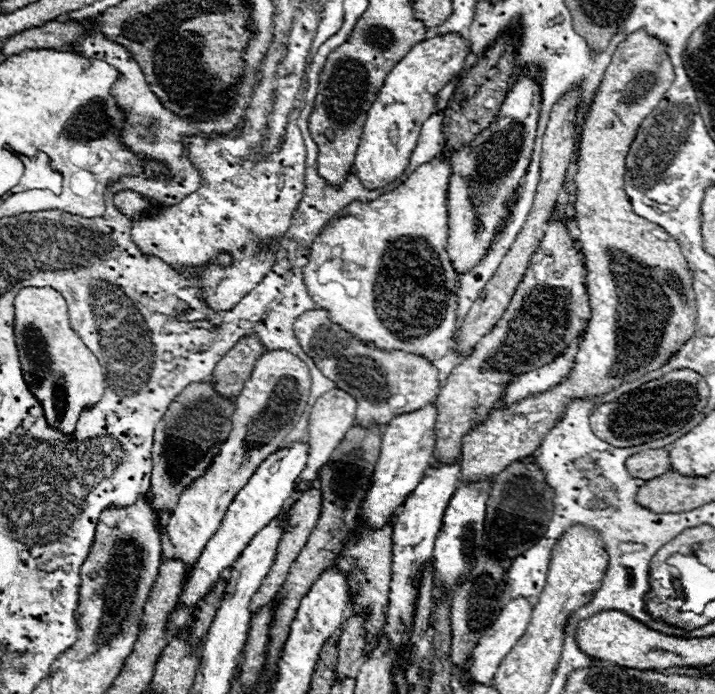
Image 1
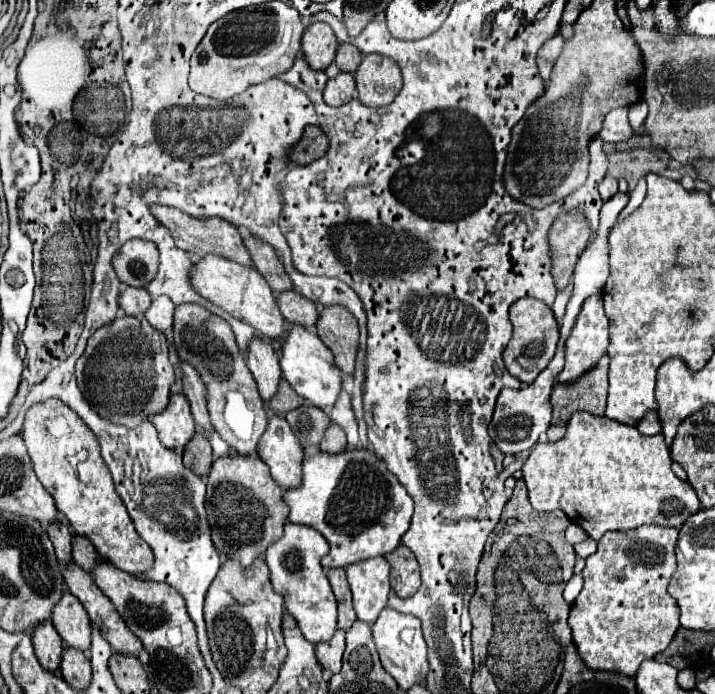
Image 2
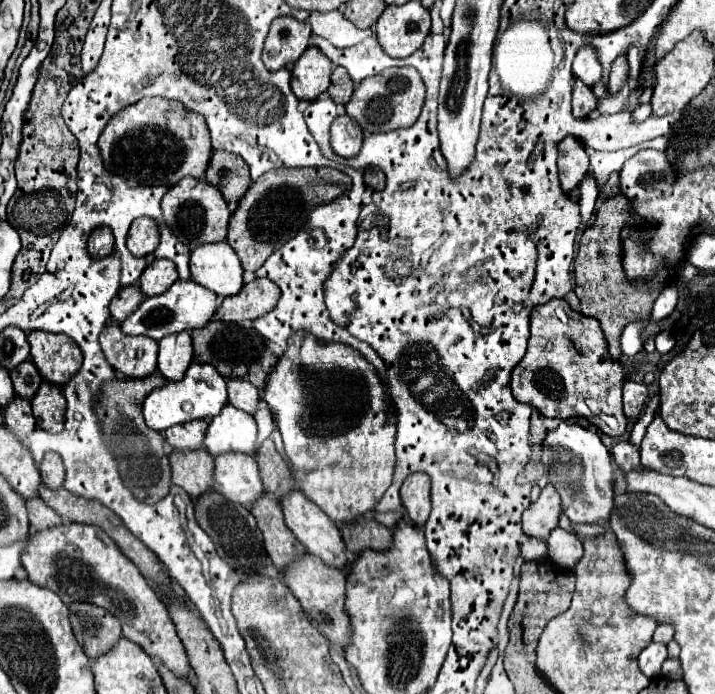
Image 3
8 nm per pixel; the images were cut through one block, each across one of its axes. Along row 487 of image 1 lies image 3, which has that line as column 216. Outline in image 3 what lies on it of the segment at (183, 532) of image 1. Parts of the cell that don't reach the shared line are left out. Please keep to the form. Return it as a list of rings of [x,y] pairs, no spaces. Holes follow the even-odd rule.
[[[182,178],[176,186],[172,186],[162,198],[162,218],[176,236],[178,242],[186,244],[190,250],[202,244],[216,244],[226,240],[228,218],[230,212],[222,194],[204,180],[196,178]]]

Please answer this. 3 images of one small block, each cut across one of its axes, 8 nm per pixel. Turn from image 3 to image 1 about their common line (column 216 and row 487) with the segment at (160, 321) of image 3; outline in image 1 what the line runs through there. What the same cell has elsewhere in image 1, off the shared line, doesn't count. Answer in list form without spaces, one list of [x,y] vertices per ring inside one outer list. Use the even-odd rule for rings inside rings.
[[[334,388],[326,394],[322,394],[312,410],[310,410],[310,426],[308,426],[308,442],[310,442],[310,466],[306,466],[306,470],[302,472],[302,478],[298,478],[298,486],[296,492],[306,490],[308,486],[312,486],[312,480],[318,476],[318,470],[328,462],[330,454],[334,452],[334,448],[338,446],[338,442],[344,438],[346,430],[350,430],[350,426],[354,426],[356,420],[356,400],[352,394]]]

